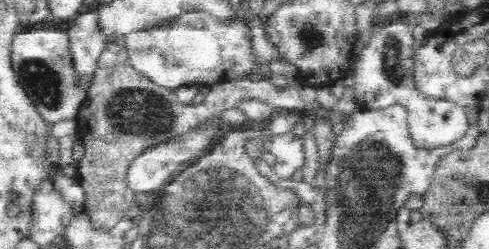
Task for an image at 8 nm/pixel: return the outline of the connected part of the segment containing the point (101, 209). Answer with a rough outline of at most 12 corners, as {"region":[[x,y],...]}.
{"region":[[106,43],[75,135],[75,178],[96,230],[136,205],[132,161],[240,100],[298,112],[318,89],[246,77],[199,106],[153,84]]}

